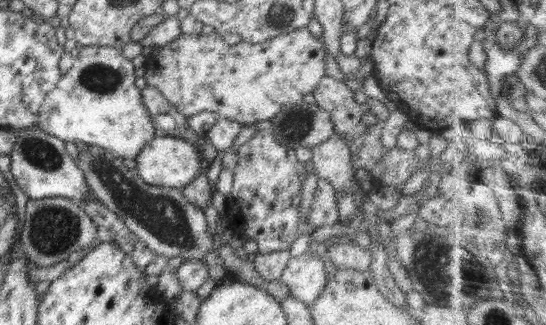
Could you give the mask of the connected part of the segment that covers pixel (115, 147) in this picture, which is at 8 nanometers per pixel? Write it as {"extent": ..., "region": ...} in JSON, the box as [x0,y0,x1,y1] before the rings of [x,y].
{"extent":[36,46,158,159],"region":[[[85,46],[72,67],[61,76],[56,88],[45,96],[36,125],[61,141],[81,141],[102,147],[117,157],[134,159],[139,150],[158,134],[143,103],[141,90],[134,84],[135,79],[133,63],[122,55],[121,50],[108,46]]]}

